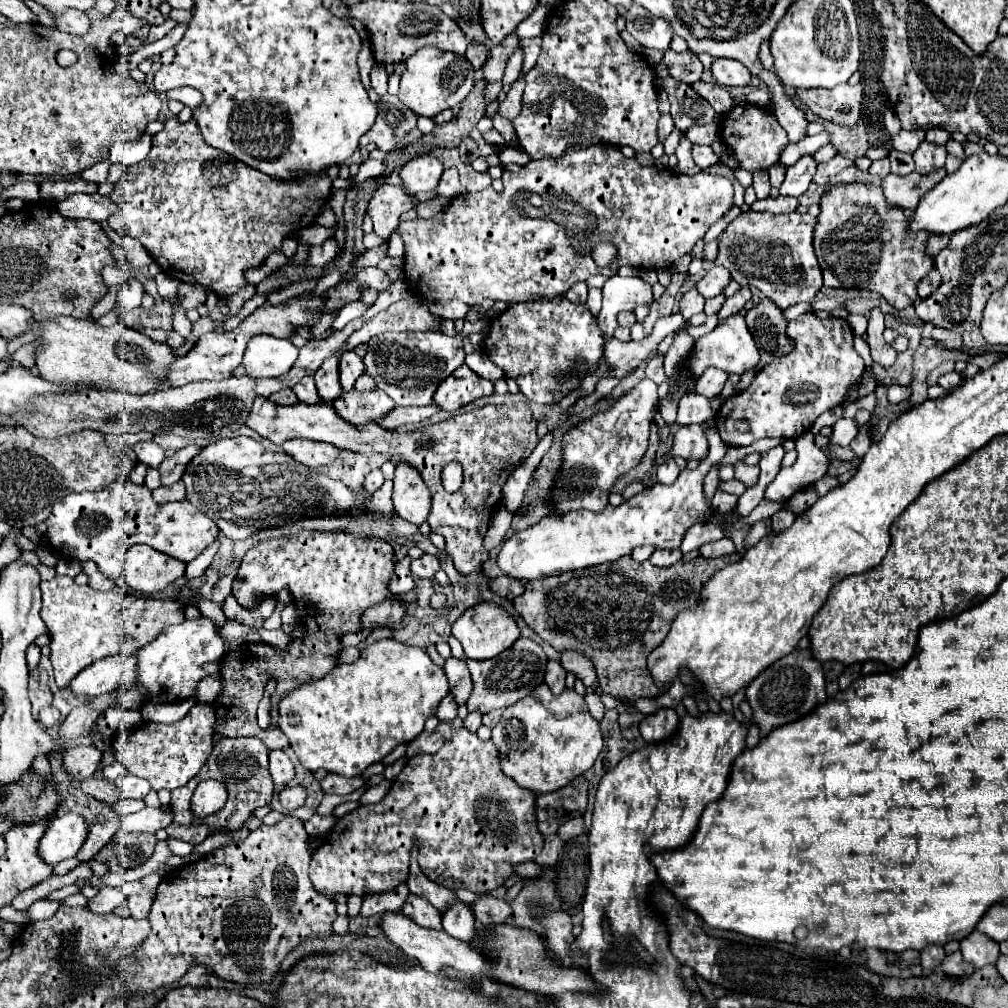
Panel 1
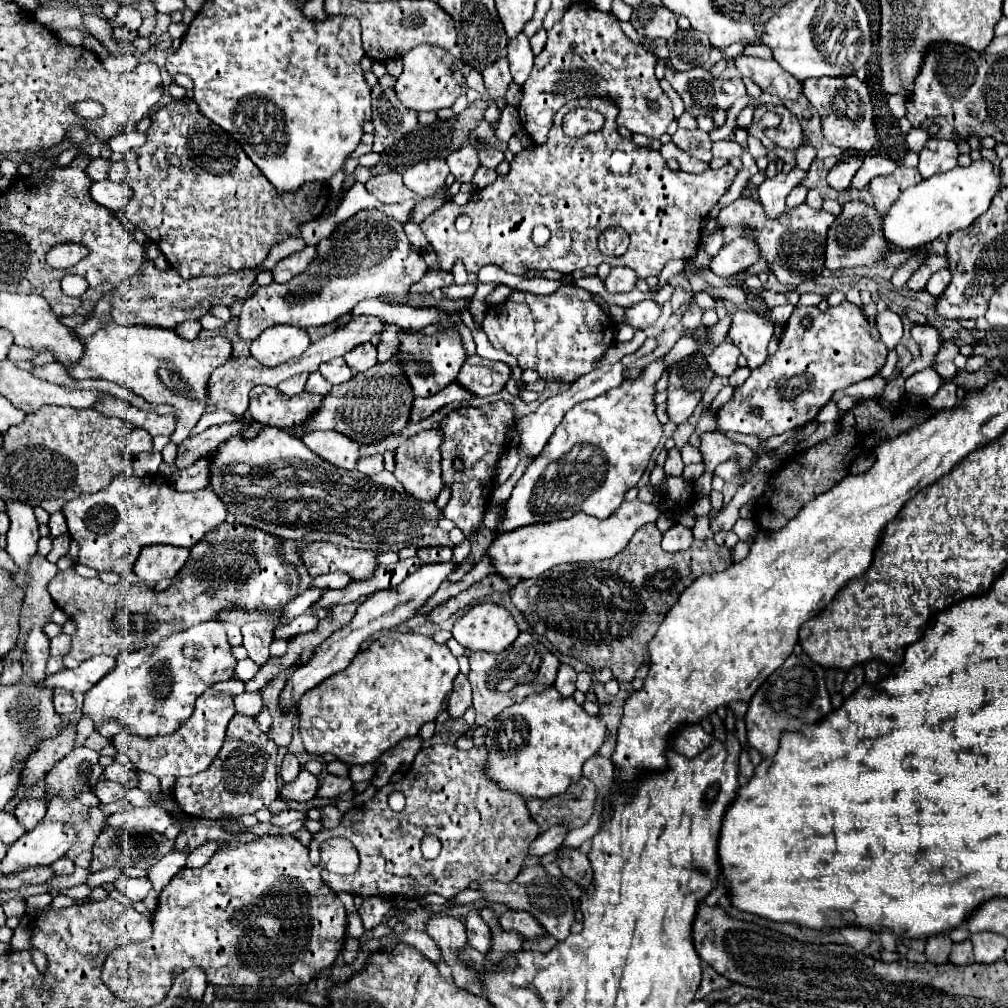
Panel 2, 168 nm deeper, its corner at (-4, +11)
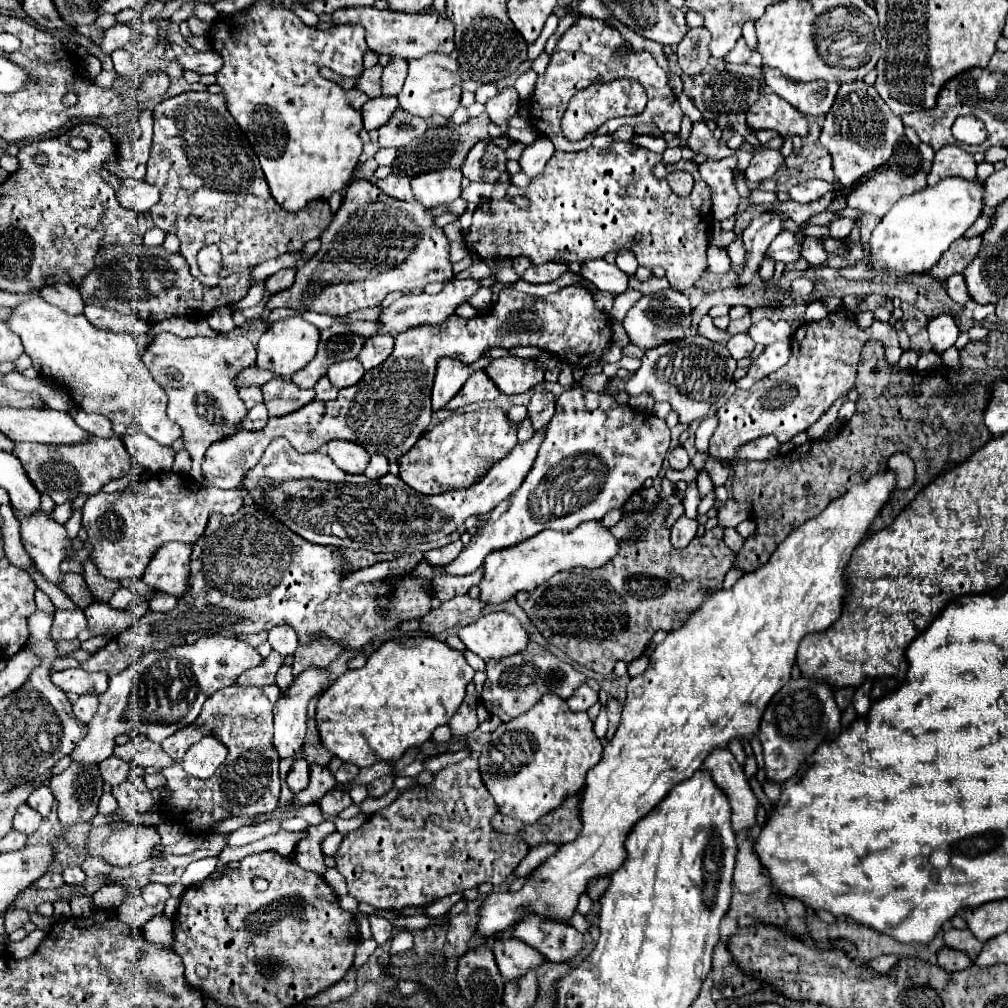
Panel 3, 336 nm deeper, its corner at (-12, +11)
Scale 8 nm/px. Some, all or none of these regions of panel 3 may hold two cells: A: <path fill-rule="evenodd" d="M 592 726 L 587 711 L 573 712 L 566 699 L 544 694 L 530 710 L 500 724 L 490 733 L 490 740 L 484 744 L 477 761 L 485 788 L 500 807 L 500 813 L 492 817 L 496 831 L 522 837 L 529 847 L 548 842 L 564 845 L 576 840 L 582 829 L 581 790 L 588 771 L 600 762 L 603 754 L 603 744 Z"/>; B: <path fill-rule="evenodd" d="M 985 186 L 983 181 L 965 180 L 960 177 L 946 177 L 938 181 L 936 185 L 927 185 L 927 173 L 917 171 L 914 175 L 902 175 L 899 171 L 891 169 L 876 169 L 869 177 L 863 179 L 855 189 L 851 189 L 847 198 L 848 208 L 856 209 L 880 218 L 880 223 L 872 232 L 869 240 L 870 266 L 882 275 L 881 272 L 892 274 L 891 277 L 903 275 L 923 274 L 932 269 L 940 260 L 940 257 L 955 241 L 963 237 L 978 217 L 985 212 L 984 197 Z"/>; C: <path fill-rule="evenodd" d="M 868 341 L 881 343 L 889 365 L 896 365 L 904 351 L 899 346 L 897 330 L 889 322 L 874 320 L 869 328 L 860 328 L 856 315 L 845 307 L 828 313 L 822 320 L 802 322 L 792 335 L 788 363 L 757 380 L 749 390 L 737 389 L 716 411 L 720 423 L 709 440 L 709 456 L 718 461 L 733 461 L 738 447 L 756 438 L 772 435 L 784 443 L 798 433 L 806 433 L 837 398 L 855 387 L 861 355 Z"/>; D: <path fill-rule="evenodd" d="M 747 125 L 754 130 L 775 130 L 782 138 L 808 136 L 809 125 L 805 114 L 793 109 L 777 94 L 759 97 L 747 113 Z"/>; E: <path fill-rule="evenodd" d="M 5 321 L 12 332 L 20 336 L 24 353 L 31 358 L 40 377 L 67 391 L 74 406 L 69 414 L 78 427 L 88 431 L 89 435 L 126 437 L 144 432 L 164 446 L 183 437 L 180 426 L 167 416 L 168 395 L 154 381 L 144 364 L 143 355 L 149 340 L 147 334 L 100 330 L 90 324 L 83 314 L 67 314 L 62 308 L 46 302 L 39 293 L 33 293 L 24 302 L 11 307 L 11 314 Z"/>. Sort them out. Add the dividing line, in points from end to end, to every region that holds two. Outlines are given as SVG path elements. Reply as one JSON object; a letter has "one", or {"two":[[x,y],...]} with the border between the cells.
{"A":{"two":[[580,792],[569,796],[558,807],[533,822],[524,822],[500,813]]},"B":{"two":[[926,184],[921,189],[900,197],[880,218]]},"C":"one","D":"one","E":{"two":[[74,407],[80,407],[88,412],[100,413],[109,421],[115,434]]}}

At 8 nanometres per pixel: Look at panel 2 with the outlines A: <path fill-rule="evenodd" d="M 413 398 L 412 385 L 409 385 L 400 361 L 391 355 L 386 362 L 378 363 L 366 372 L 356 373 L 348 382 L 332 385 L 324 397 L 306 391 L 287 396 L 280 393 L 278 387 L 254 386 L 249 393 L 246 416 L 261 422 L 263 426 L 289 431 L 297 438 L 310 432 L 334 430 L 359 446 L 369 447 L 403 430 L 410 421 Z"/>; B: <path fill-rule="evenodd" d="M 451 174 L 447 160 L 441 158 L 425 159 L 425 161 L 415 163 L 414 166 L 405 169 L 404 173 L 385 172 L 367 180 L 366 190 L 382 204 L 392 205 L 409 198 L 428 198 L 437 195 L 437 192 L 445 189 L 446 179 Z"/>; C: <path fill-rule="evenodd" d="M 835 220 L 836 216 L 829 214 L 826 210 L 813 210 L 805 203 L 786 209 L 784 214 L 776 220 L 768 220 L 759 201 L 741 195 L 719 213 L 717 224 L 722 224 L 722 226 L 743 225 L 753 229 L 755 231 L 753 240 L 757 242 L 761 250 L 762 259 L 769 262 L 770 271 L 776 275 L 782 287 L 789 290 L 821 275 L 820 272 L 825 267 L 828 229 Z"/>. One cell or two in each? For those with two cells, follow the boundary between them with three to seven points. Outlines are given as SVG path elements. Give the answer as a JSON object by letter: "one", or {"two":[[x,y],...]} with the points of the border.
{"A":{"two":[[323,397],[315,411],[290,431]]},"B":{"two":[[403,173],[403,183],[416,197]]},"C":"one"}

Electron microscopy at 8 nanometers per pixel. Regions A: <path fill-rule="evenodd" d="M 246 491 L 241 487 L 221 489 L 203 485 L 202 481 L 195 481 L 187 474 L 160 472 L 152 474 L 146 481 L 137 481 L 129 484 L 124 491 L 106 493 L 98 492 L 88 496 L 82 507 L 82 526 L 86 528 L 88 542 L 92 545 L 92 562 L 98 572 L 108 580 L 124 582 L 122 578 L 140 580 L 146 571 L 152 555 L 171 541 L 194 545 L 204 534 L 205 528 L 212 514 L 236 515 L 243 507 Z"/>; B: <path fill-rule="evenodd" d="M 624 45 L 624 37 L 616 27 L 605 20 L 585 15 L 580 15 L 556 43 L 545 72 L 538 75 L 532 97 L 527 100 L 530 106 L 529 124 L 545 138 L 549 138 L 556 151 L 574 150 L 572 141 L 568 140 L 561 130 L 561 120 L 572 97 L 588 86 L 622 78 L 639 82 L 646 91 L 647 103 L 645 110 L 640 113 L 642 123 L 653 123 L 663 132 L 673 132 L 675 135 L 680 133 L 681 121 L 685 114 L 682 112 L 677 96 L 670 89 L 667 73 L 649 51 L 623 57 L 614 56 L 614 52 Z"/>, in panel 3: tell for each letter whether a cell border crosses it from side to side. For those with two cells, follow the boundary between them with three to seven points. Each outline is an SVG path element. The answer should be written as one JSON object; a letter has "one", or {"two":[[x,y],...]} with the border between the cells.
{"A":"one","B":"one"}

